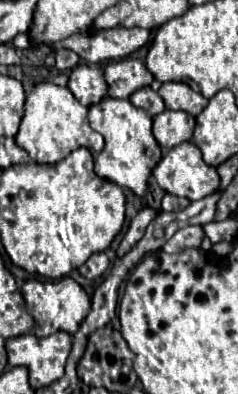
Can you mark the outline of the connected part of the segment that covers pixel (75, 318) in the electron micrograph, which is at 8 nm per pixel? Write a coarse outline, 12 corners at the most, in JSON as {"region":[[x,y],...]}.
{"region":[[70,276],[22,286],[36,336],[74,334],[91,308]]}

